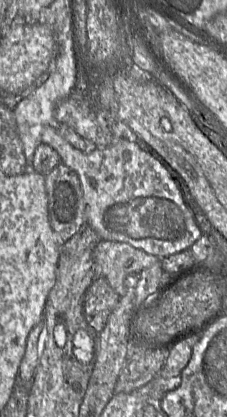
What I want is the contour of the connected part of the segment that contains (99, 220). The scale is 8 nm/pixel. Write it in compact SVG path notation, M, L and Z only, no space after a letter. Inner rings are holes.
M46 126L42 131L42 144L53 148L61 162L78 176L86 208L86 222L102 240L123 242L160 259L176 254L191 246L203 235L193 213L187 206L178 184L165 167L143 151L136 142L116 140L107 147L82 152L71 146L59 133L57 126Z

